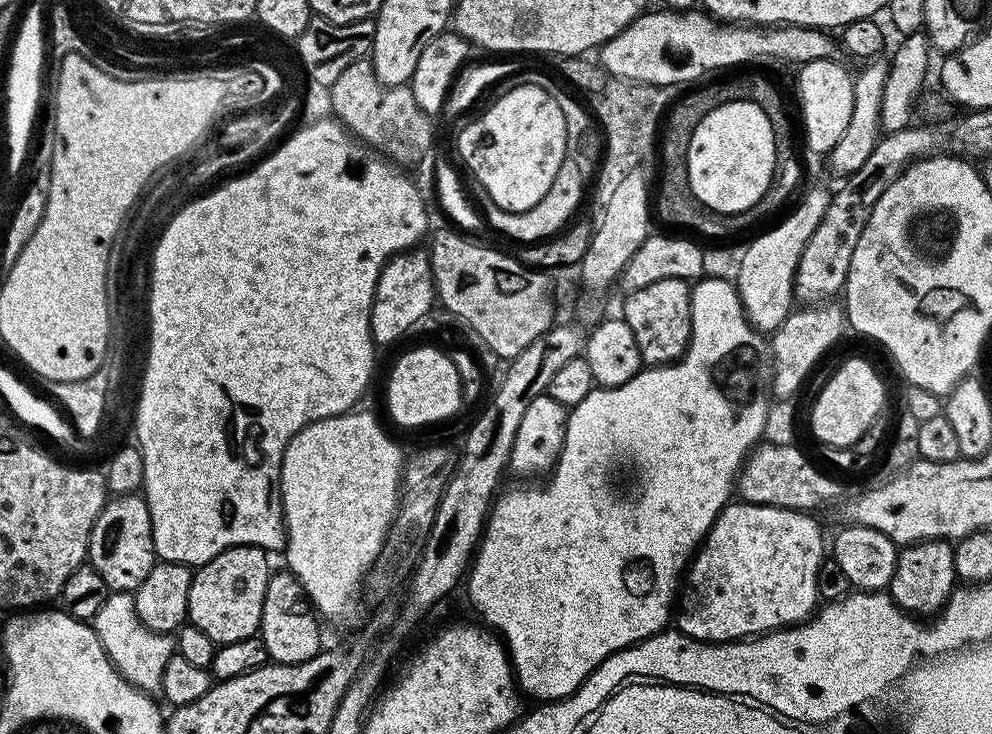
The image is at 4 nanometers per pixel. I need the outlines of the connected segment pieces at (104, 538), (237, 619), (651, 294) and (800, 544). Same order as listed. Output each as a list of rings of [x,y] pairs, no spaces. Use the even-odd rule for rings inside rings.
[[[143,495],[117,496],[105,503],[90,534],[88,560],[92,568],[102,574],[106,586],[113,592],[135,593],[136,588],[142,586],[146,574],[150,574],[150,570],[158,562],[150,510]]]
[[[240,544],[199,565],[192,574],[188,599],[188,620],[191,624],[198,626],[198,630],[207,634],[217,646],[242,642],[242,638],[257,635],[270,575],[268,560],[269,553],[264,549],[255,548],[253,544]]]
[[[659,280],[627,293],[622,319],[638,342],[641,361],[648,366],[671,364],[684,355],[692,333],[692,289],[687,280]]]
[[[743,502],[725,504],[686,569],[682,587],[678,592],[678,603],[674,608],[675,627],[683,635],[689,636],[691,640],[702,640],[710,644],[723,644],[733,640],[762,636],[766,632],[775,632],[778,628],[799,626],[803,620],[807,620],[809,616],[815,613],[818,607],[818,597],[816,595],[818,566],[826,558],[826,540],[824,544],[824,536],[820,533],[820,528],[816,525],[814,517],[816,516],[809,514],[807,511],[796,511],[792,508],[775,508],[774,505],[745,504]]]

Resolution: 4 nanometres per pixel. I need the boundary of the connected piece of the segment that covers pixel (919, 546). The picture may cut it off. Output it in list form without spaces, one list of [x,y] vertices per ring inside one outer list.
[[[919,540],[899,549],[892,575],[890,595],[902,611],[916,618],[935,617],[948,603],[958,584],[954,570],[953,545],[947,540]]]

